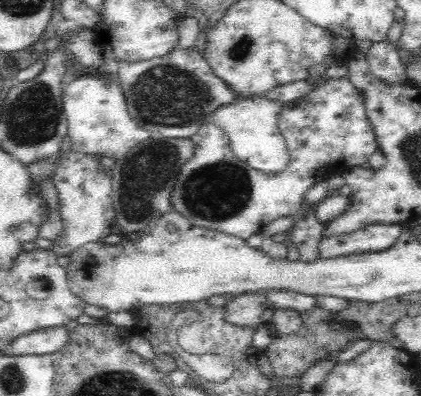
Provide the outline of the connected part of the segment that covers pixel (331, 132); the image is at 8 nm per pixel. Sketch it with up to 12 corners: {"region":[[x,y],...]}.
{"region":[[327,79],[282,103],[265,173],[219,127],[190,139],[171,210],[247,240],[379,150],[365,93]]}

